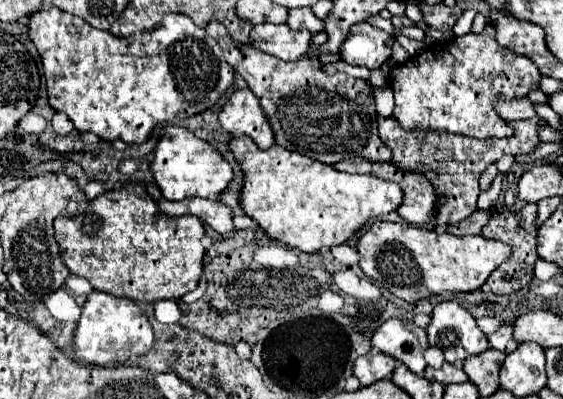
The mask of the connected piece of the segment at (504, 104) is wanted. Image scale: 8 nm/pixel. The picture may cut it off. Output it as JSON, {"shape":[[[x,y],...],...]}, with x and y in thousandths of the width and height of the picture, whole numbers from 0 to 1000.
{"shape":[[[885,241],[877,251],[877,276],[895,301],[927,301],[927,296],[948,291],[948,261],[938,246],[917,246],[917,251],[909,251],[909,246]]]}

